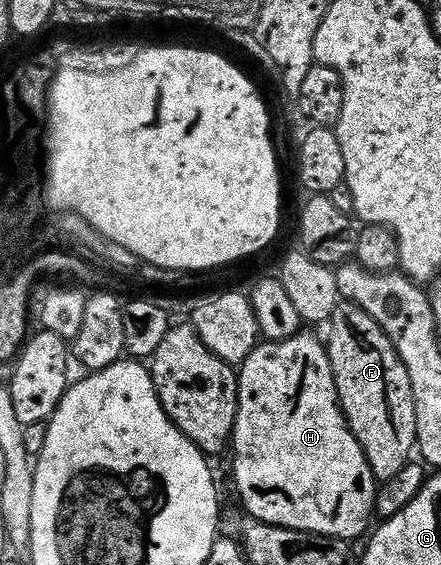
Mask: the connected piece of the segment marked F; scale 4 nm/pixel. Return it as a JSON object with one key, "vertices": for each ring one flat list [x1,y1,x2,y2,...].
{"vertices":[[339,304,332,312,328,329,324,345,332,364,342,415,356,436,375,479,379,483,392,480,392,476,415,457,418,445,416,404,412,400,408,368,404,368,392,340,388,340,380,324,358,306]]}

